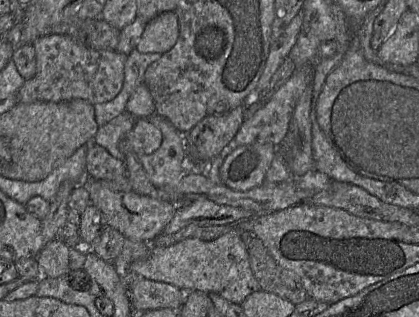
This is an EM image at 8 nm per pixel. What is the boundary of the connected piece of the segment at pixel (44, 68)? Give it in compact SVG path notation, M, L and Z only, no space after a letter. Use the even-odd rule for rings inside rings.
M60 34L42 36L32 45L36 56L36 74L25 80L19 90L19 103L83 99L95 105L111 101L121 91L127 55L116 50L93 49L69 35Z

